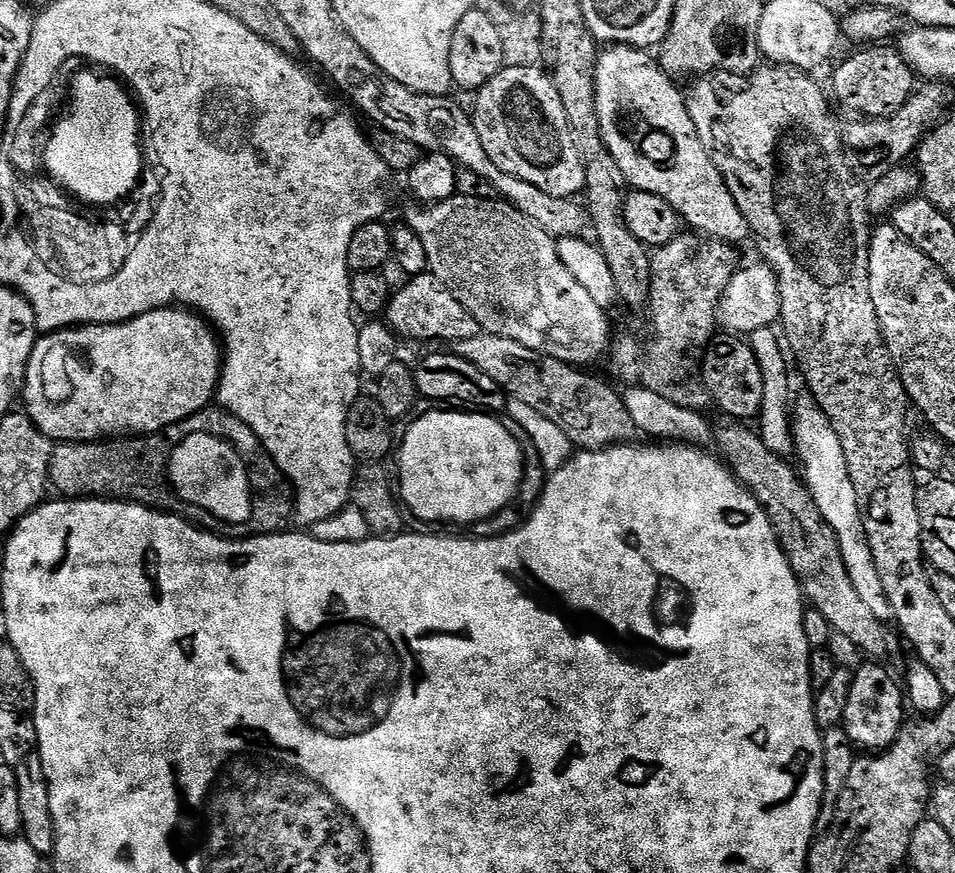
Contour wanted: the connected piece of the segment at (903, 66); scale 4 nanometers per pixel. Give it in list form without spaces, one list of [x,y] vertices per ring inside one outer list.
[[[864,46],[853,56],[848,56],[836,68],[836,73],[832,76],[832,88],[836,91],[836,96],[840,99],[840,104],[850,111],[856,112],[860,118],[887,118],[894,115],[910,99],[918,80],[912,71],[912,67],[905,62],[904,55],[895,47],[890,46]]]

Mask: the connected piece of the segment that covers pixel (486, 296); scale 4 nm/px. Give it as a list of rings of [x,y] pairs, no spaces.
[[[457,194],[451,196],[449,200],[443,200],[440,204],[415,207],[409,210],[406,224],[407,227],[415,230],[418,238],[422,238],[422,242],[426,245],[428,267],[431,275],[437,276],[439,280],[444,281],[446,287],[454,294],[454,298],[458,298],[458,302],[462,302],[462,306],[466,306],[466,310],[470,310],[470,314],[474,314],[474,318],[479,322],[481,329],[487,335],[501,336],[502,338],[510,338],[514,342],[522,342],[522,346],[526,346],[530,350],[540,352],[543,356],[549,356],[555,360],[561,360],[563,364],[573,366],[596,364],[603,356],[605,359],[609,355],[610,349],[614,344],[612,328],[608,325],[609,313],[602,306],[598,306],[598,302],[594,302],[594,298],[590,298],[590,293],[582,286],[582,282],[578,282],[578,278],[574,278],[574,274],[570,274],[570,270],[566,270],[564,257],[557,241],[549,232],[542,230],[542,226],[538,226],[538,222],[526,218],[526,214],[522,214],[518,209],[500,198],[483,200],[477,196]]]

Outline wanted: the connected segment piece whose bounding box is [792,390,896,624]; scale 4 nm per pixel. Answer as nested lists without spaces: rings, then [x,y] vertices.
[[[807,390],[801,392],[801,396],[799,393],[795,397],[792,409],[792,441],[796,444],[794,456],[800,459],[804,485],[820,507],[822,518],[826,518],[834,534],[838,534],[842,558],[846,562],[846,570],[850,570],[850,582],[854,582],[854,590],[858,590],[861,598],[870,605],[871,612],[883,624],[892,624],[896,615],[886,598],[886,590],[882,590],[878,566],[874,566],[874,554],[868,545],[858,490],[854,490],[854,482],[850,482],[850,466],[846,466],[846,450],[842,450],[842,442],[834,430],[832,419],[821,410],[812,393]]]

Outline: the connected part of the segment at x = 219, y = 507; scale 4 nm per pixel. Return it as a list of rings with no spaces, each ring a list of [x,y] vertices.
[[[207,432],[192,434],[172,452],[168,476],[183,503],[207,510],[213,519],[225,524],[247,524],[251,520],[254,499],[251,473],[240,452],[228,441]]]

